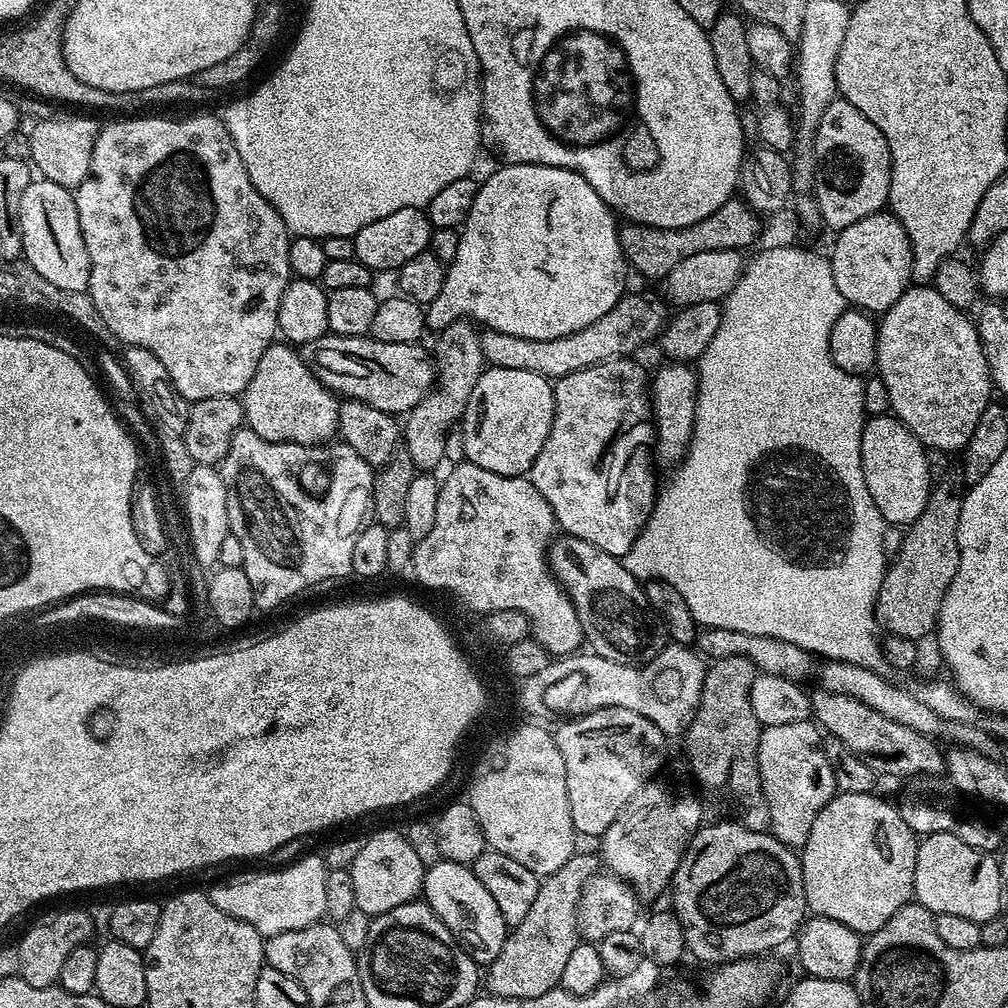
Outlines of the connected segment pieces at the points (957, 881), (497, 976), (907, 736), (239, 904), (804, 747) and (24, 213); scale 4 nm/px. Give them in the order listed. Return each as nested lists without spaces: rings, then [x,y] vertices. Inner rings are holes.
[[[955,831],[930,834],[917,843],[912,890],[915,903],[929,908],[933,914],[959,914],[978,925],[1001,915],[1000,899],[1006,896],[1006,890],[1000,885],[997,857],[965,846]]]
[[[577,851],[554,874],[543,877],[538,886],[538,894],[526,918],[509,931],[502,951],[494,962],[486,968],[486,988],[493,996],[502,998],[538,998],[546,990],[557,987],[562,978],[562,970],[574,946],[581,939],[576,927],[576,911],[580,905],[582,886],[589,878],[601,871],[602,861],[595,851]]]
[[[816,690],[816,693],[813,691],[810,697],[811,715],[815,723],[827,735],[836,736],[846,742],[846,746],[850,746],[850,750],[854,750],[854,754],[864,759],[881,777],[936,776],[945,771],[944,752],[935,739],[886,718],[852,697],[823,690]]]
[[[305,854],[299,858],[276,866],[273,872],[244,872],[233,880],[224,880],[207,889],[210,902],[218,910],[250,922],[254,930],[267,938],[286,934],[286,930],[302,930],[311,924],[319,924],[326,916],[326,878],[329,869],[325,857]]]
[[[811,719],[784,726],[761,727],[756,761],[760,771],[760,791],[770,814],[772,835],[777,836],[788,848],[803,849],[806,838],[810,838],[810,826],[814,826],[814,818],[818,818],[820,811],[838,792],[834,770],[830,770],[830,762],[824,753],[821,729]]]
[[[43,178],[33,179],[30,186],[22,194],[20,203],[20,233],[22,234],[22,256],[46,282],[58,286],[58,290],[78,290],[87,292],[90,282],[90,270],[92,263],[86,250],[86,242],[82,238],[82,226],[78,222],[78,210],[76,209],[76,197],[69,189],[58,186],[58,182],[50,182]]]

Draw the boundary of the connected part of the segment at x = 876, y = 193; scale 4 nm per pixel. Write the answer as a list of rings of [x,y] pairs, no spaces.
[[[837,98],[826,106],[826,114],[822,114],[818,122],[815,150],[814,195],[825,225],[839,230],[850,226],[850,222],[858,222],[858,218],[881,211],[887,205],[892,169],[890,146],[882,130],[878,130],[878,126],[874,126],[858,106],[850,106],[850,102],[843,98]]]

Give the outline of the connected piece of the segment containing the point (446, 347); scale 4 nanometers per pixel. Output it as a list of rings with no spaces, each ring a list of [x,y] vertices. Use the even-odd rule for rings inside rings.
[[[467,318],[450,322],[441,332],[435,333],[436,345],[431,345],[430,352],[436,365],[436,383],[422,402],[407,413],[405,420],[408,421],[402,424],[402,448],[410,454],[417,470],[436,470],[432,468],[444,460],[448,433],[461,423],[470,393],[486,367],[480,335],[477,325]]]

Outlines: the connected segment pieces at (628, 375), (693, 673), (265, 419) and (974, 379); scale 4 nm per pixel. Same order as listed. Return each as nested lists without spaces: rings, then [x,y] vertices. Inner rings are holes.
[[[636,358],[606,360],[557,379],[552,429],[530,469],[532,485],[550,502],[561,533],[582,538],[606,554],[623,558],[646,526],[656,504],[658,483],[652,473],[656,430],[652,419],[650,376]]]
[[[669,643],[664,646],[653,659],[642,665],[629,665],[602,658],[593,652],[579,652],[568,658],[568,664],[573,674],[580,674],[580,682],[573,692],[568,708],[571,715],[584,715],[596,709],[622,708],[632,710],[654,722],[666,736],[683,735],[687,731],[694,714],[697,713],[698,702],[701,701],[702,686],[704,685],[707,667],[703,657],[687,645]]]
[[[274,342],[262,354],[254,378],[242,393],[244,424],[258,438],[291,444],[327,444],[337,435],[341,401],[306,366],[299,351],[287,342]]]
[[[910,286],[878,320],[874,368],[890,393],[891,415],[910,428],[928,450],[937,448],[949,454],[964,450],[982,412],[993,399],[992,371],[980,341],[980,330],[968,315],[965,309],[946,302],[934,286]]]

